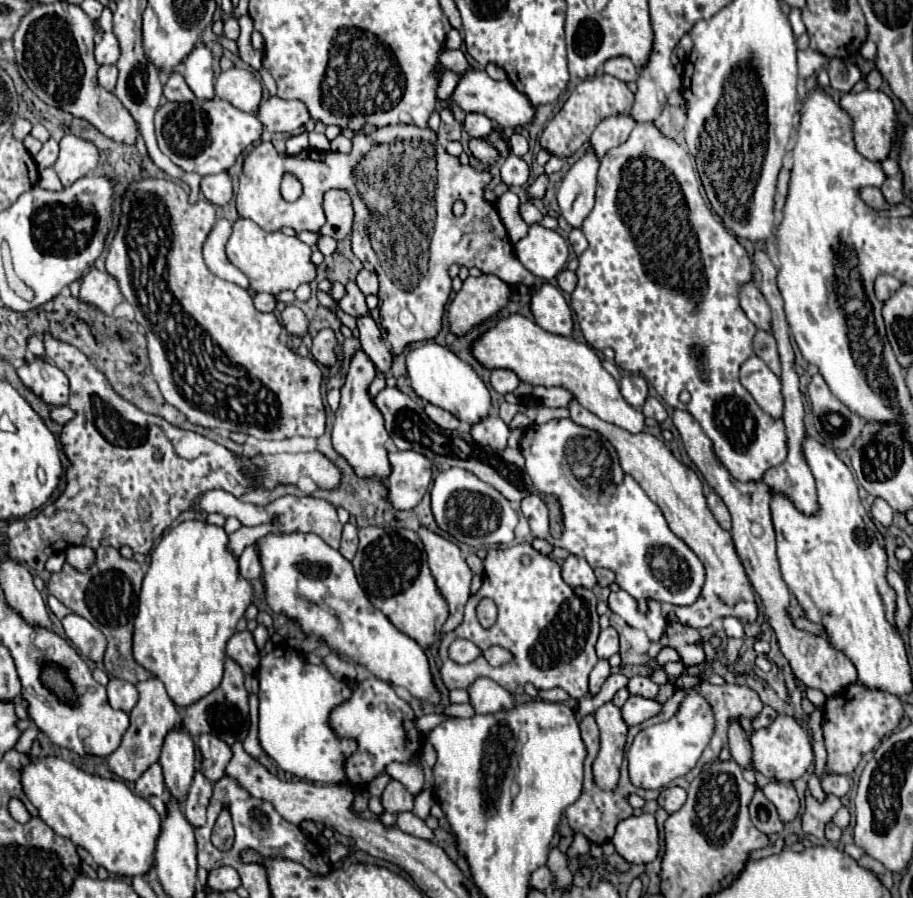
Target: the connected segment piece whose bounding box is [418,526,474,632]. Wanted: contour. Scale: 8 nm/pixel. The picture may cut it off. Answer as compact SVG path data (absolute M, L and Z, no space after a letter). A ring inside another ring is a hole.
M422 526L422 528L418 530L418 536L420 536L422 542L424 542L424 548L426 548L426 554L428 554L428 566L430 566L430 570L432 570L434 578L436 578L438 590L440 590L440 594L446 598L446 602L448 602L448 606L450 606L450 616L448 616L446 624L442 626L442 632L452 632L452 630L454 630L456 626L460 626L460 622L462 622L464 606L466 606L466 602L468 602L468 598L470 598L470 582L472 582L472 576L474 576L474 574L472 574L472 570L468 568L466 560L462 558L460 548L458 548L454 542L450 542L450 540L446 540L446 538L442 538L442 536L438 536L436 532L432 532L432 530L426 528L426 526Z

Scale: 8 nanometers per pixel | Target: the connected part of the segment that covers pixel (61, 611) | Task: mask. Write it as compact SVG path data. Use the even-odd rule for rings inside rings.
M50 596L48 598L48 608L52 610L52 614L58 618L58 620L62 620L66 614L70 614L72 610L70 608L66 608L58 598L54 598L54 596Z

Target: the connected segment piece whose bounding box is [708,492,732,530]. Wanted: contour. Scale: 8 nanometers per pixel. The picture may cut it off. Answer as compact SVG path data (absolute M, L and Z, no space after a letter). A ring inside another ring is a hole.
M710 492L710 494L708 494L708 506L710 506L712 514L716 516L718 524L720 524L724 530L730 530L730 528L732 528L732 522L730 522L730 512L728 512L728 508L724 506L722 498L720 498L716 492Z

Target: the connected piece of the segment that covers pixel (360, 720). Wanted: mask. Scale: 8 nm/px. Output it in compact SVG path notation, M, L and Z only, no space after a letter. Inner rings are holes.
M378 678L358 682L352 692L352 698L332 710L330 724L340 736L348 736L358 742L358 750L346 760L346 776L352 786L366 786L376 774L384 772L388 762L394 760L406 762L414 758L422 744L422 738L416 730L412 708L394 694L388 682ZM404 716L406 716L406 728L404 728Z

